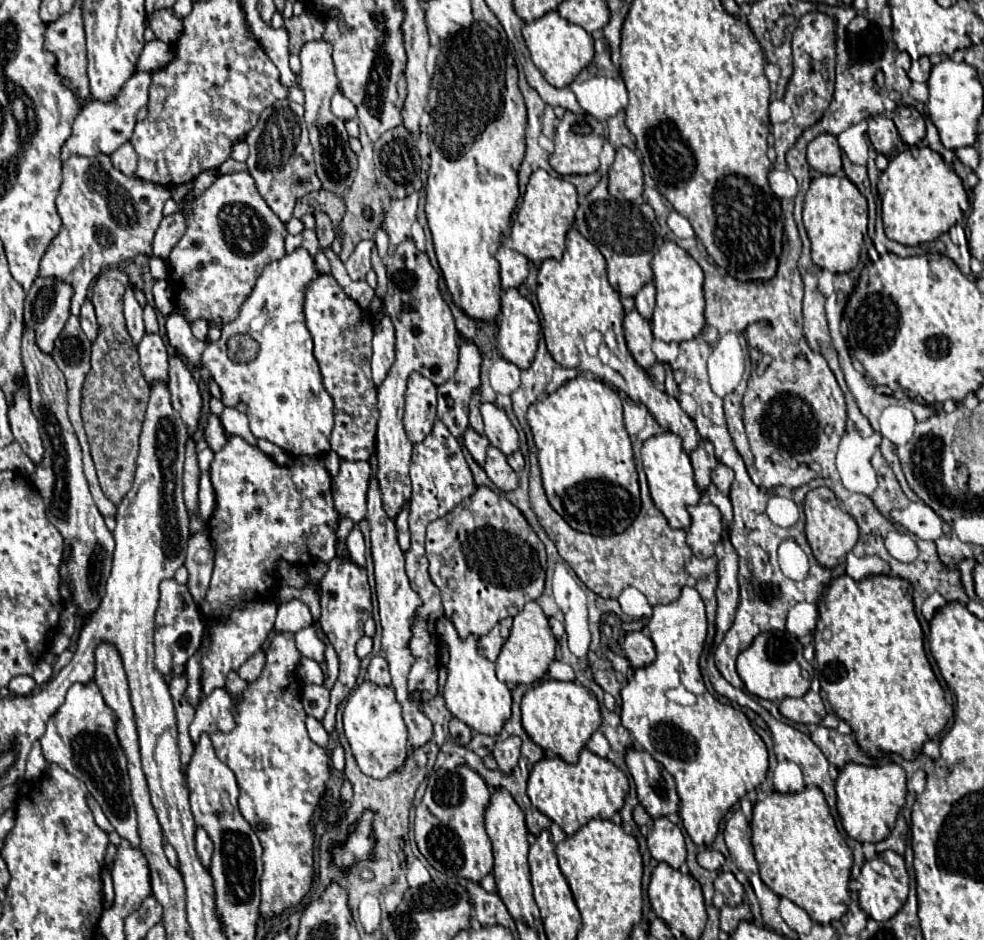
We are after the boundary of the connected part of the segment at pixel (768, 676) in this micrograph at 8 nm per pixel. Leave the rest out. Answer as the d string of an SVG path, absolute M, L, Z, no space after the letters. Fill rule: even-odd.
M772 631L756 635L752 645L744 649L736 659L736 671L746 685L746 691L770 701L780 701L784 697L802 697L804 693L808 693L812 679L812 665L804 659L802 649L804 649L802 643L786 631L780 631L780 635ZM802 671L806 671L808 675L804 677Z

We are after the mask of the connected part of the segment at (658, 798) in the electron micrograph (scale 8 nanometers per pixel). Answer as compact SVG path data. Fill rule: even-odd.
M630 749L626 753L628 771L636 783L636 793L640 805L654 819L678 813L680 797L672 783L672 775L660 767L646 751Z

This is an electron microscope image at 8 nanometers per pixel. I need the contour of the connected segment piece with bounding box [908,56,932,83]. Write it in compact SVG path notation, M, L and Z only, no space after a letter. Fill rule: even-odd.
M925 57L928 60L928 68L926 69L922 67L922 63L920 63L920 61L912 61L912 67L910 67L910 71L908 71L908 77L910 77L912 81L920 81L920 83L926 83L926 81L928 81L932 64L929 61L929 57Z

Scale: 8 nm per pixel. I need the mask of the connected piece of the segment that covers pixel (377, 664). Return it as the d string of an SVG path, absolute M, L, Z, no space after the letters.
M380 655L372 657L370 665L368 665L368 677L370 681L374 683L380 683L380 685L390 685L390 673L388 673L388 661Z

